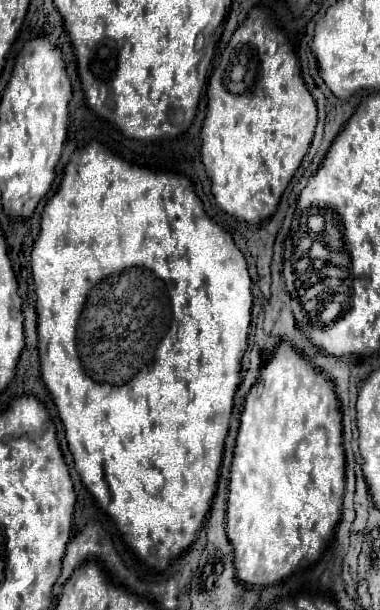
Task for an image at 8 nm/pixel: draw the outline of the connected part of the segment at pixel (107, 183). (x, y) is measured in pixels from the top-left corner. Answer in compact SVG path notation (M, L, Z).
M91 143L75 151L65 169L59 191L45 205L41 231L35 241L31 259L37 293L35 309L41 377L57 401L55 405L65 427L69 451L75 459L75 469L85 487L93 493L95 501L117 523L117 529L125 537L123 541L135 551L135 555L141 561L153 565L157 571L165 571L171 559L179 557L195 543L217 489L223 443L233 411L233 397L241 383L241 357L247 349L247 333L251 325L253 295L245 257L235 247L231 235L205 215L203 205L185 175L157 173L135 167L113 155L107 147Z

